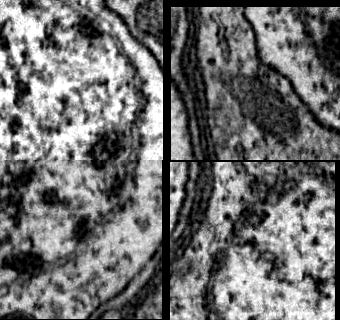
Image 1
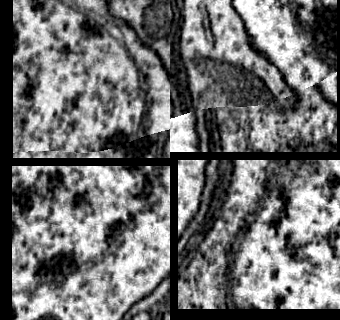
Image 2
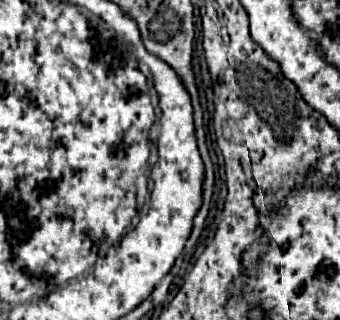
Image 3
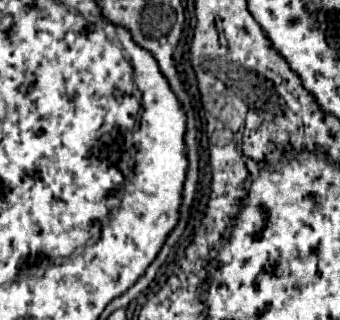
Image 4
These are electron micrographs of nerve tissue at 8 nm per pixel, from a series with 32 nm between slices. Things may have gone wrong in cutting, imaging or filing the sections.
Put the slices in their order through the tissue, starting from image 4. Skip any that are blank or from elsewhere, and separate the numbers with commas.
4, 2, 1, 3

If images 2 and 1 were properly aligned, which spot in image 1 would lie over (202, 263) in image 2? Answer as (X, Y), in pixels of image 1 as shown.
(178, 280)

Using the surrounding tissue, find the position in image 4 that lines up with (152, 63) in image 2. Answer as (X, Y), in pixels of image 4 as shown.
(150, 62)

